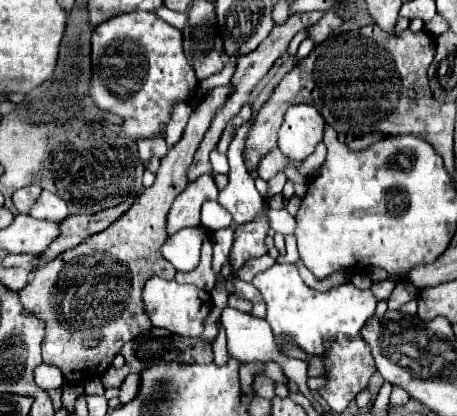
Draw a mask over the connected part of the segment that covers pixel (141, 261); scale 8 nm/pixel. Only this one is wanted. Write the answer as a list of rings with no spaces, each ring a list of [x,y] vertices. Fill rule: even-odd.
[[[233,84],[209,90],[195,106],[181,140],[169,148],[165,158],[161,158],[155,184],[143,190],[131,210],[111,224],[111,228],[87,238],[83,244],[39,266],[33,282],[19,292],[23,306],[47,322],[43,362],[57,366],[69,384],[87,384],[89,380],[101,378],[111,366],[113,358],[121,352],[123,344],[151,328],[151,320],[147,320],[141,302],[143,284],[151,276],[171,280],[177,272],[161,254],[161,246],[167,240],[167,212],[181,190],[187,188],[187,166],[191,164],[193,154],[209,130],[215,114],[233,92]],[[89,336],[101,336],[101,346],[85,350],[83,340]]]

